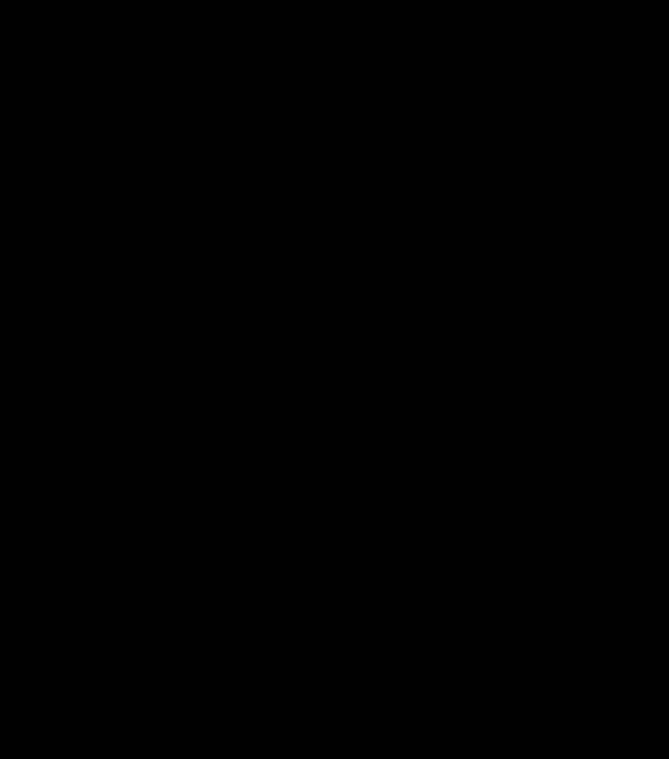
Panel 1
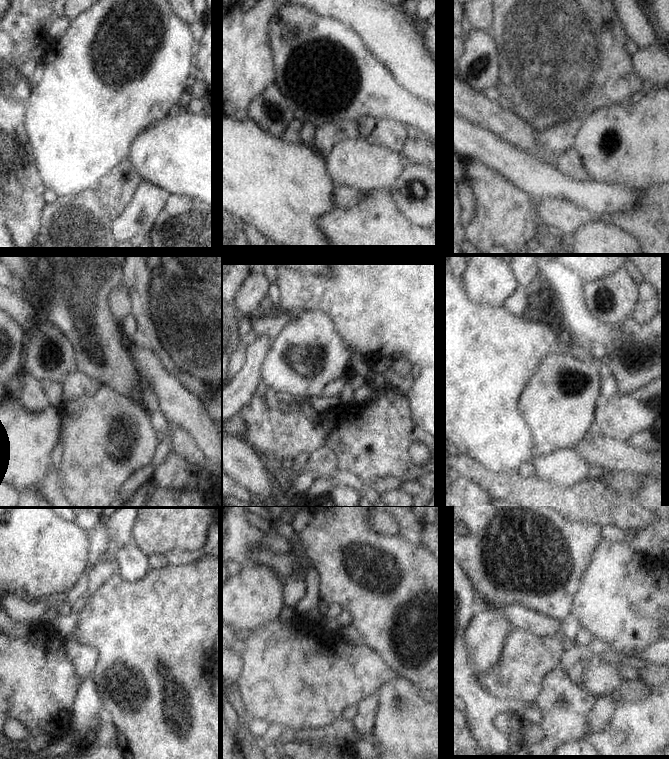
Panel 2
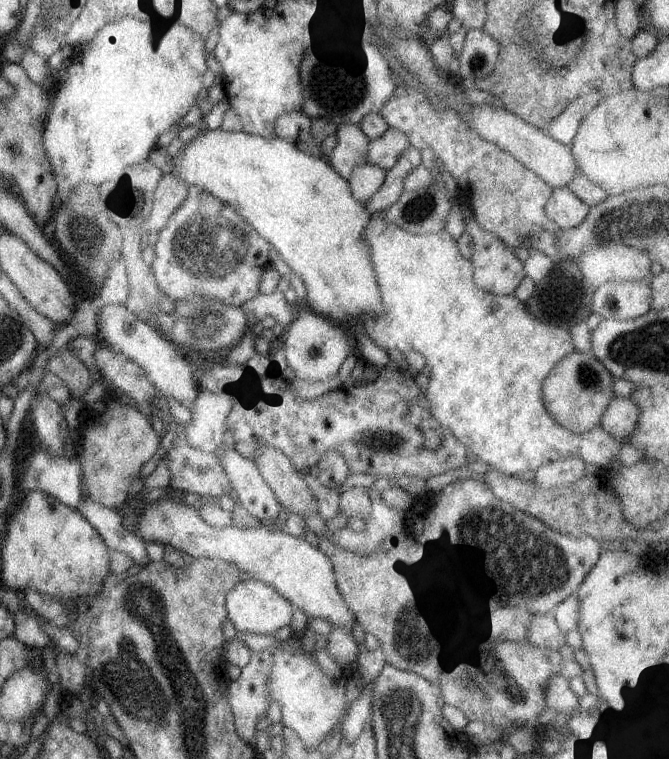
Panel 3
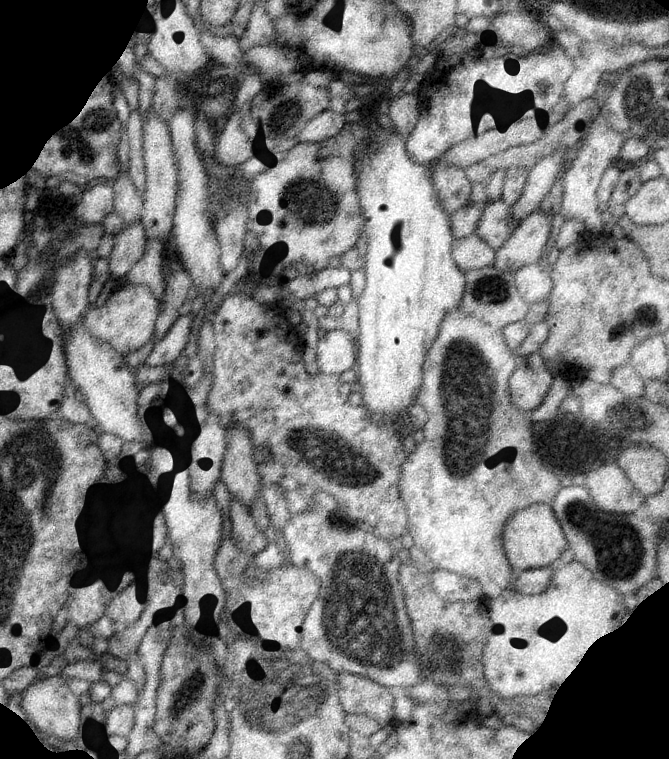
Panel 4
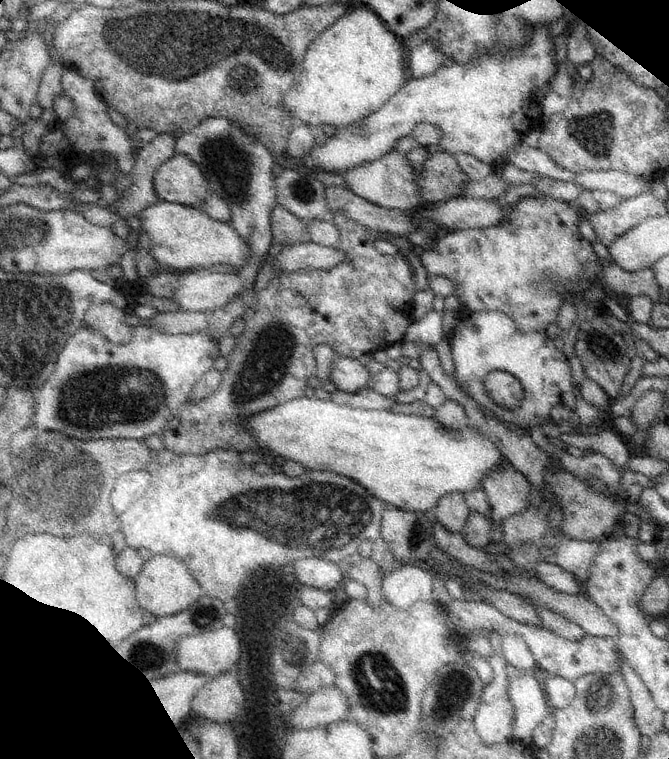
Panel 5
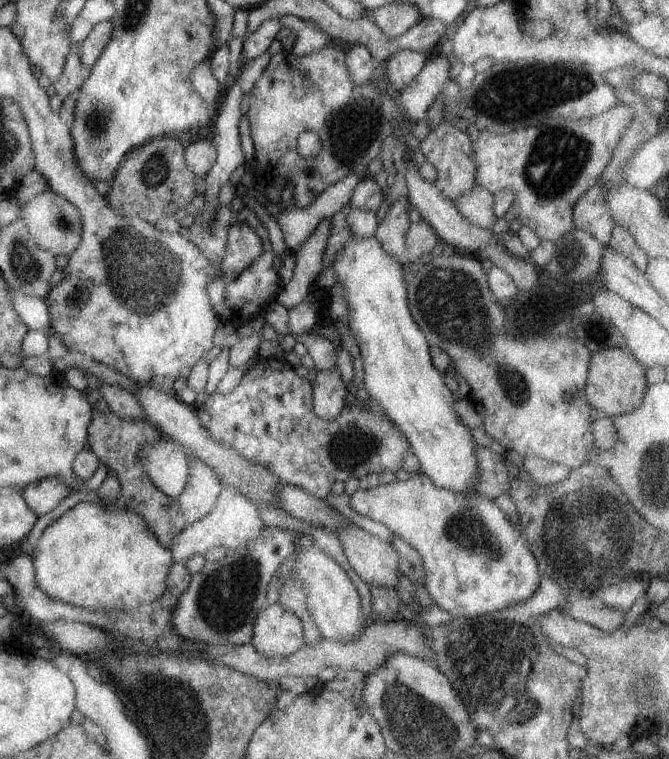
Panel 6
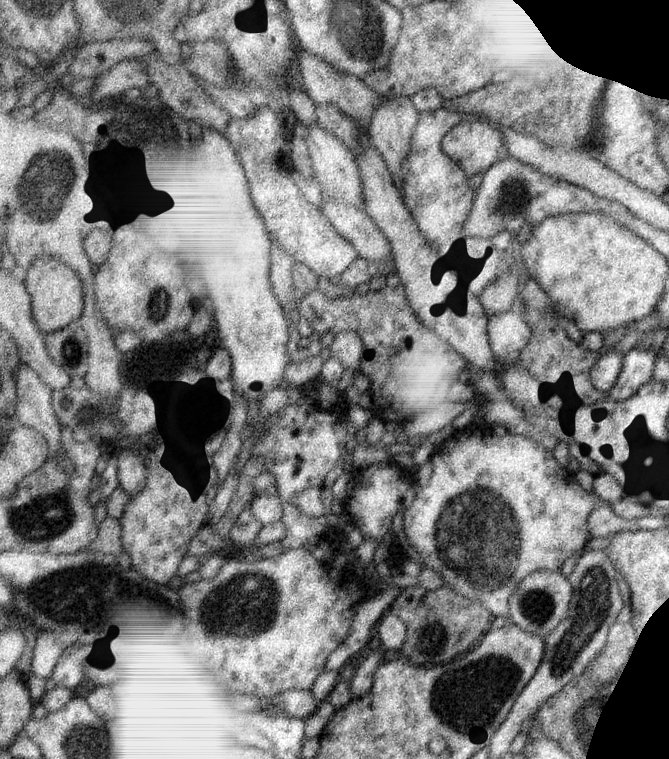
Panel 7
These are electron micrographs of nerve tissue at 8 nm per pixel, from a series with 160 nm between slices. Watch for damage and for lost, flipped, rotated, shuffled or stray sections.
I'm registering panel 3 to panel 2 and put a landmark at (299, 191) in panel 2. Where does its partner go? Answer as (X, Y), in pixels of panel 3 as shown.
(310, 200)

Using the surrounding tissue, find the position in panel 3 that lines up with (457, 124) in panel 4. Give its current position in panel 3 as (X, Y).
(284, 101)

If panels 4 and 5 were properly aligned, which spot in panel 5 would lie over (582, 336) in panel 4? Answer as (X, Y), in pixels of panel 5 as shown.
(371, 629)

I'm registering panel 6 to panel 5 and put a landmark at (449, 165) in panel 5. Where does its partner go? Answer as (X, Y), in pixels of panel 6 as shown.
(95, 419)

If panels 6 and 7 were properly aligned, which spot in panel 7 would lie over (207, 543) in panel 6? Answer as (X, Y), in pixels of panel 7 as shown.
(506, 263)

